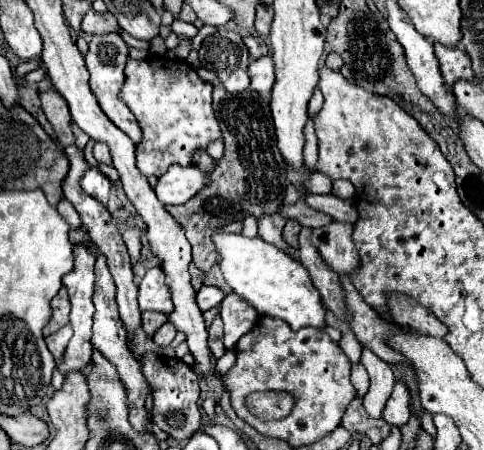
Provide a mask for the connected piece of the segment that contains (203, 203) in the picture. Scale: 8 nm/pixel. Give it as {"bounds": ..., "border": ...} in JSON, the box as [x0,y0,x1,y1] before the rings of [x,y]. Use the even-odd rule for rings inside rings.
{"bounds":[165,67,287,271],"border":[[[203,67],[197,69],[201,79],[213,83],[213,109],[219,117],[219,127],[225,139],[225,157],[215,161],[215,171],[211,173],[211,183],[205,191],[199,191],[193,199],[183,205],[165,207],[171,217],[183,227],[185,237],[193,247],[193,263],[201,271],[209,271],[215,263],[217,253],[211,241],[211,235],[227,225],[233,219],[245,217],[245,209],[249,215],[261,217],[279,211],[283,203],[283,191],[287,187],[287,163],[277,149],[277,137],[273,135],[273,119],[269,111],[269,97],[253,95],[253,91],[243,91],[237,95],[229,95],[217,79],[213,79],[211,71]]]}

